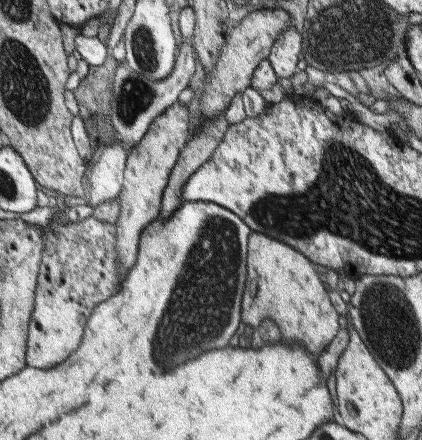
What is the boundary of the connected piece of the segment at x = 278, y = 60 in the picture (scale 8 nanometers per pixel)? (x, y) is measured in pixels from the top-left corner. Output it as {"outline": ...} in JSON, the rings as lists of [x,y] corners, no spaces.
{"outline":[[[293,25],[288,26],[280,38],[276,39],[267,60],[271,63],[277,78],[292,78],[296,73],[298,57],[302,53],[302,37]]]}

